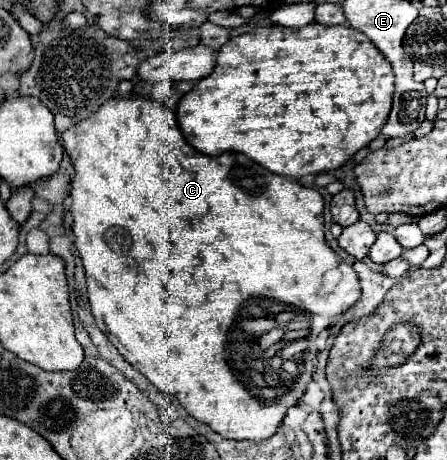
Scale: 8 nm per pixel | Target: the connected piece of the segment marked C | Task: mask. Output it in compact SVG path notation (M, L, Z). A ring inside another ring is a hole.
M171 89L171 91L169 91L169 99L167 99L165 103L157 103L155 99L143 97L143 95L139 95L139 97L127 97L127 99L125 99L125 97L111 97L111 101L105 101L91 117L83 119L79 125L73 125L71 129L67 129L67 131L63 133L63 147L65 147L67 155L71 157L71 161L73 161L73 179L71 179L71 187L69 187L69 199L71 199L71 209L69 209L69 211L71 211L71 215L73 215L71 231L73 231L73 235L75 235L75 247L79 249L79 257L81 257L83 267L85 267L87 295L89 295L89 303L91 303L91 311L93 311L95 323L97 323L97 327L109 337L109 341L117 347L117 351L125 357L125 361L131 363L139 373L143 373L161 393L175 397L175 399L183 405L183 409L185 409L193 419L209 425L209 427L211 427L215 433L219 433L221 437L261 441L261 439L267 439L267 437L271 437L271 435L275 433L277 425L279 425L279 423L283 421L283 417L285 417L287 407L295 405L295 403L299 401L299 397L303 395L305 385L307 385L307 381L311 379L311 375L313 375L313 371L315 371L315 369L313 369L313 357L315 357L317 351L319 351L319 349L317 349L317 335L319 335L323 329L327 329L329 325L333 325L333 321L335 321L337 315L341 315L345 309L349 309L349 307L353 307L353 305L357 303L359 293L361 293L361 287L359 287L357 273L355 273L351 267L339 267L341 259L339 259L337 253L331 251L331 247L325 243L325 233L323 233L323 197L321 197L321 193L315 191L315 189L303 187L303 185L299 185L299 183L293 181L293 179L279 177L279 175L267 171L265 167L261 167L259 163L247 159L247 157L241 155L241 153L225 151L225 153L221 153L221 155L217 155L217 157L211 157L211 155L199 153L195 147L187 145L187 141L185 141L185 137L183 137L183 133L181 133L181 129L179 129L179 125L177 125L177 117L175 117L175 107L177 107L181 95L183 95L183 93L181 93L179 89ZM259 319L275 319L275 321L277 321L277 327L283 329L283 331L309 329L309 335L307 335L307 337L283 337L283 339L279 339L277 345L271 347L271 349L277 349L277 347L281 345L281 351L265 351L263 345L261 345L261 337L257 337L257 331L261 329L261 327L259 327Z

